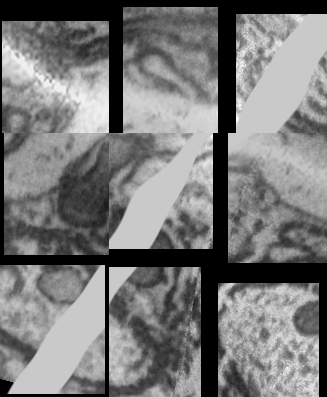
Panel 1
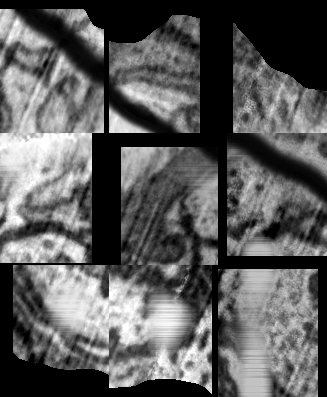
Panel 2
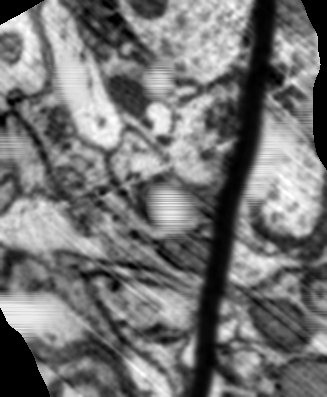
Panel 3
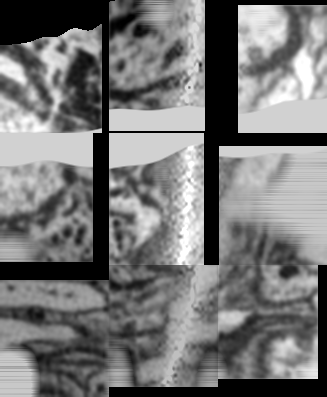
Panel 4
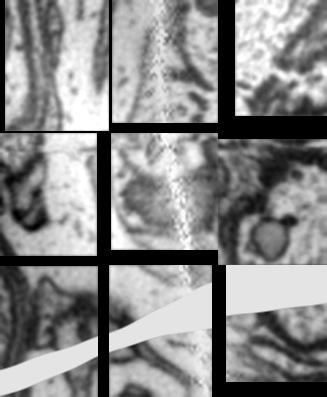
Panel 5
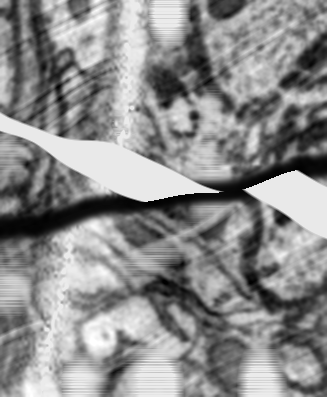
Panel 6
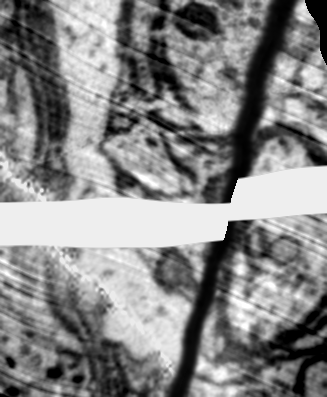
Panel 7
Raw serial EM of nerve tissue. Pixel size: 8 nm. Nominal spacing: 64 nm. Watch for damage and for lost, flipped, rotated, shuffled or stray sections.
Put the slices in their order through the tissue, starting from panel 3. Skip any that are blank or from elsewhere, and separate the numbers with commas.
3, 6, 4, 2, 5, 1, 7

